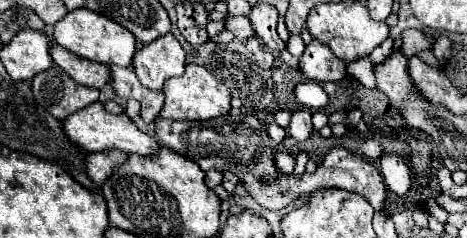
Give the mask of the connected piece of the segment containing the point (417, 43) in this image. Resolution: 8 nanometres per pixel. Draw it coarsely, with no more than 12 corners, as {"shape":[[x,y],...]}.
{"shape":[[403,30],[403,54],[411,58],[433,48],[433,38],[421,30]]}

